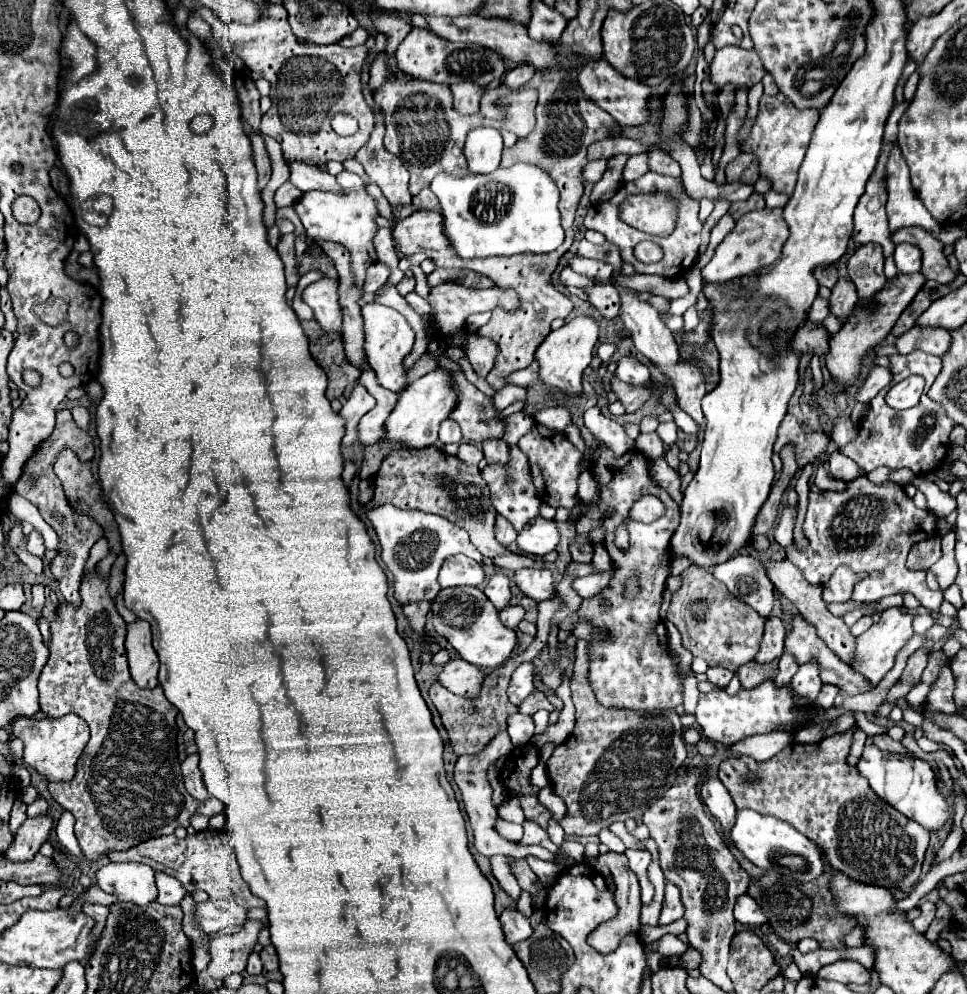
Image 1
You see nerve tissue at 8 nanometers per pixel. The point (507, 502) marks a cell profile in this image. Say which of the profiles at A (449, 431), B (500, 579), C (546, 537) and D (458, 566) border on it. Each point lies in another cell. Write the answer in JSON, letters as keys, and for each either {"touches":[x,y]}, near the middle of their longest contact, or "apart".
{"A":"apart","B":"apart","C":{"touches":[528,524]},"D":"apart"}

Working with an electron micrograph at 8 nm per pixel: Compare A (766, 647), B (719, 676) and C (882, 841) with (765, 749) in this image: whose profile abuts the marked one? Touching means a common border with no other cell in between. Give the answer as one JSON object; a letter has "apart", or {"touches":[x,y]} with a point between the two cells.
{"A":"apart","B":"apart","C":{"touches":[763,760]}}

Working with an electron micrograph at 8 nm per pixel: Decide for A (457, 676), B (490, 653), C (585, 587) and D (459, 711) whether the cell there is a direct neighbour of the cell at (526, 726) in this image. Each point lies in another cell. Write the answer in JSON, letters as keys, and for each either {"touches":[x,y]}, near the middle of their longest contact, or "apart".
{"A":"apart","B":"apart","C":"apart","D":{"touches":[509,715]}}

